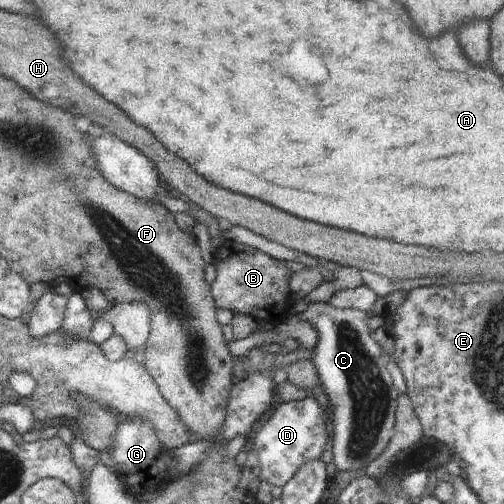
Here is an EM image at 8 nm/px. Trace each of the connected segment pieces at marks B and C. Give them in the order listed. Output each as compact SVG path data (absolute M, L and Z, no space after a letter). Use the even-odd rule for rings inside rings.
M225 240L214 252L214 261L217 273L212 284L212 296L220 308L250 314L258 323L269 322L274 327L283 321L292 299L288 290L292 272L283 261L242 243Z
M396 290L386 296L379 296L374 302L372 310L358 309L338 309L330 306L328 302L312 302L302 314L296 314L294 320L304 320L312 324L312 328L316 330L318 340L314 348L312 348L313 356L311 361L316 366L316 374L320 380L320 386L324 389L324 393L329 400L326 408L328 416L332 415L332 452L334 461L341 471L358 472L359 468L366 468L369 463L373 462L388 446L390 438L393 436L393 428L395 422L395 412L398 409L397 400L401 393L398 392L396 386L392 382L392 376L386 369L386 365L381 360L381 347L373 334L370 332L368 320L370 317L385 315L393 308L398 308L404 304L404 296L408 294L406 290Z

